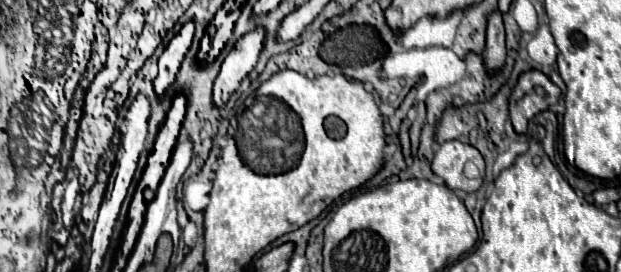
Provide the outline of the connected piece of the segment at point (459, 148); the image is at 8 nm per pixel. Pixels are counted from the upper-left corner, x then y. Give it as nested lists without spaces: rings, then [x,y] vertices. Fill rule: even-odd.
[[[450,140],[450,142],[440,144],[440,148],[436,150],[434,160],[432,160],[432,170],[436,176],[446,180],[448,188],[476,192],[484,180],[484,158],[474,146],[458,142],[458,140]],[[466,162],[476,162],[476,166],[480,168],[480,178],[464,176]]]

